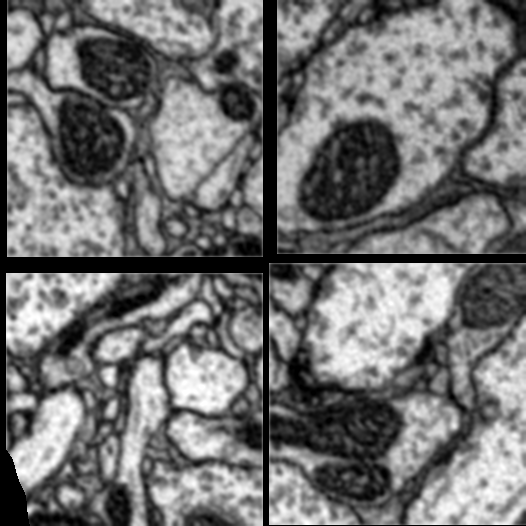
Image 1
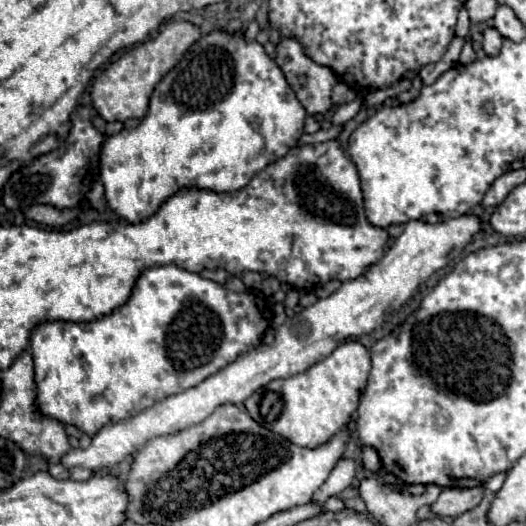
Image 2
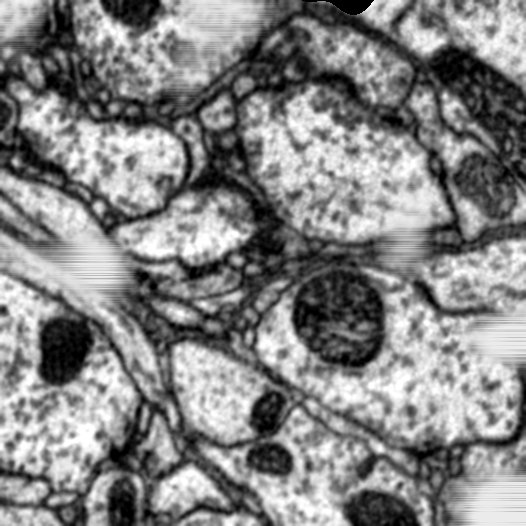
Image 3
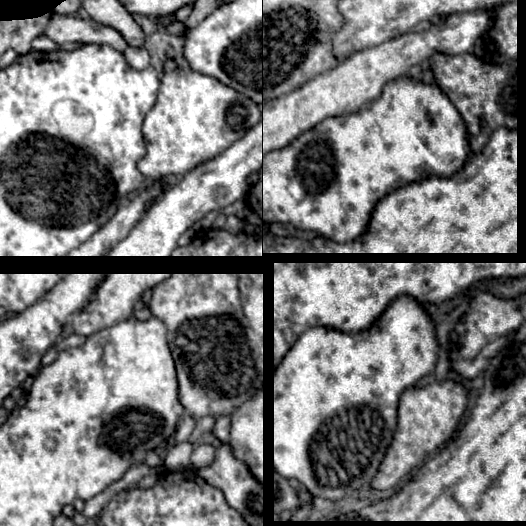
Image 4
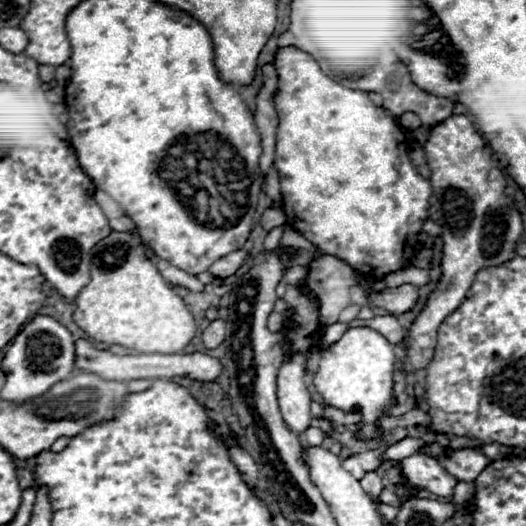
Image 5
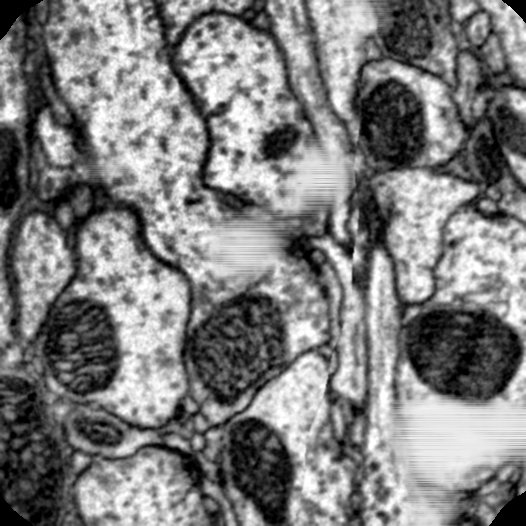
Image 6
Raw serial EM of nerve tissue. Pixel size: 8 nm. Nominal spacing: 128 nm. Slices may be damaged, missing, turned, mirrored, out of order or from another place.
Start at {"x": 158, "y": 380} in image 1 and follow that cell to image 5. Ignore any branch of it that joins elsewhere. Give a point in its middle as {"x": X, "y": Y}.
{"x": 465, "y": 465}

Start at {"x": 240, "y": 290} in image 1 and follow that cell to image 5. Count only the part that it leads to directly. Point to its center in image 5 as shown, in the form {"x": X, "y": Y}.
{"x": 293, "y": 276}

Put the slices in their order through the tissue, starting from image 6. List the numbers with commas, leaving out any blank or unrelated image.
6, 4, 2, 3, 5, 1

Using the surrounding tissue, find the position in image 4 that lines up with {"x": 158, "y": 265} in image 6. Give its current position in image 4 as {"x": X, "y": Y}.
{"x": 343, "y": 339}

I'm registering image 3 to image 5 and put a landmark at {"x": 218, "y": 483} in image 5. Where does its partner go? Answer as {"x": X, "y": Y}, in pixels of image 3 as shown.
{"x": 43, "y": 312}

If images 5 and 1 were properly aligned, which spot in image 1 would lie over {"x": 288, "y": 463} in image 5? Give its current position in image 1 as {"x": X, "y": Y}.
{"x": 83, "y": 350}

